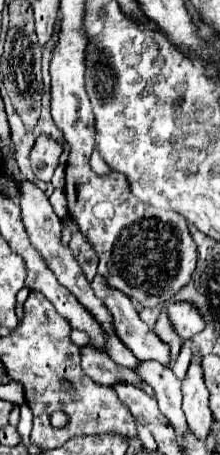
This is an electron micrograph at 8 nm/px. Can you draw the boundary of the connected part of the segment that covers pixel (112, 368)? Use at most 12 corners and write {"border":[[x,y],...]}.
{"border":[[81,347],[81,367],[93,381],[113,385],[139,379],[103,351]]}

